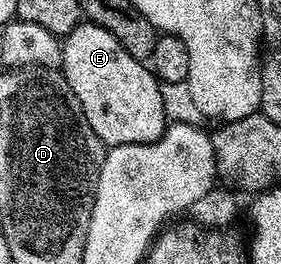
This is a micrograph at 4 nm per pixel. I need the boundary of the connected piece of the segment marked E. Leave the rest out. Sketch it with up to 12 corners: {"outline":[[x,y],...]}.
{"outline":[[82,21],[59,69],[106,147],[165,135],[161,83]]}

